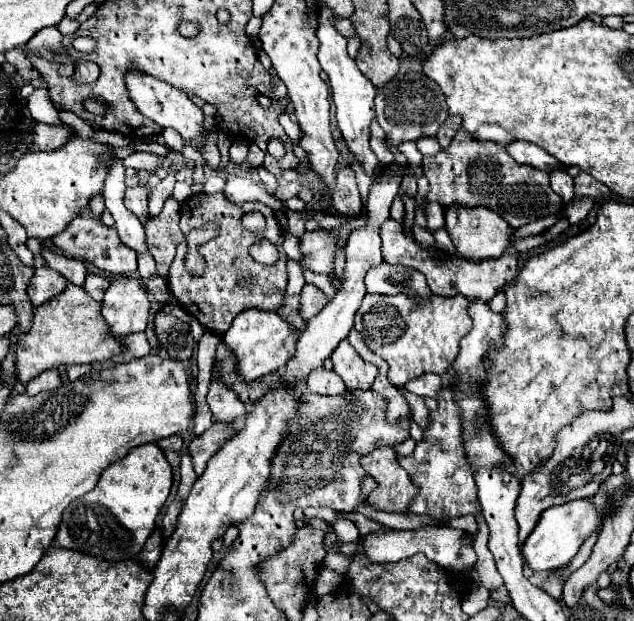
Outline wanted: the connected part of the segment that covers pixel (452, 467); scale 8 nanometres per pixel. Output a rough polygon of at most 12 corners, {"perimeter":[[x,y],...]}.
{"perimeter":[[453,390],[399,464],[419,486],[413,514],[475,514]]}

